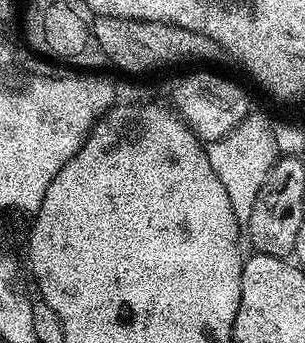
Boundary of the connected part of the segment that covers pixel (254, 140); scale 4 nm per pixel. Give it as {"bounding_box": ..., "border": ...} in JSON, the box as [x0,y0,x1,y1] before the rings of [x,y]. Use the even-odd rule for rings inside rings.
{"bounding_box":[207,113,279,225],"border":[[[251,113],[234,131],[207,147],[211,169],[215,169],[215,177],[223,181],[223,189],[227,189],[227,197],[231,197],[231,209],[235,209],[237,222],[242,225],[248,224],[255,197],[259,197],[259,189],[263,189],[279,158],[273,128],[272,122],[268,123],[263,116]]]}

